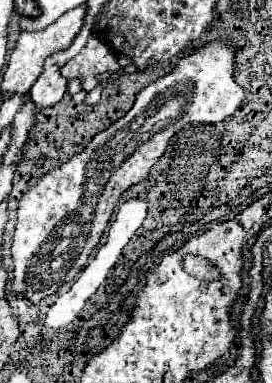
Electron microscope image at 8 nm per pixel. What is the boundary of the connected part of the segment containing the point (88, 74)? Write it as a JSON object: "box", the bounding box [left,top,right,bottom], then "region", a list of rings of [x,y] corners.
{"box":[62,34,118,92],"region":[[[92,34],[88,44],[82,48],[78,56],[74,56],[66,66],[62,66],[62,76],[66,80],[76,80],[78,76],[82,79],[82,87],[86,92],[90,92],[98,84],[96,76],[104,72],[116,72],[118,62],[110,46]]]}

